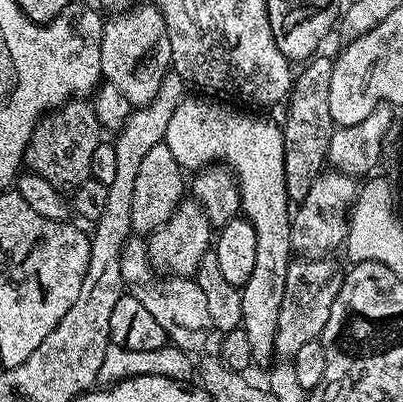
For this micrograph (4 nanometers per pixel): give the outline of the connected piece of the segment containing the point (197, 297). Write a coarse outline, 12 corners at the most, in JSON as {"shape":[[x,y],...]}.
{"shape":[[145,238],[126,240],[125,290],[167,340],[201,352],[212,336],[194,277],[159,277]]}

